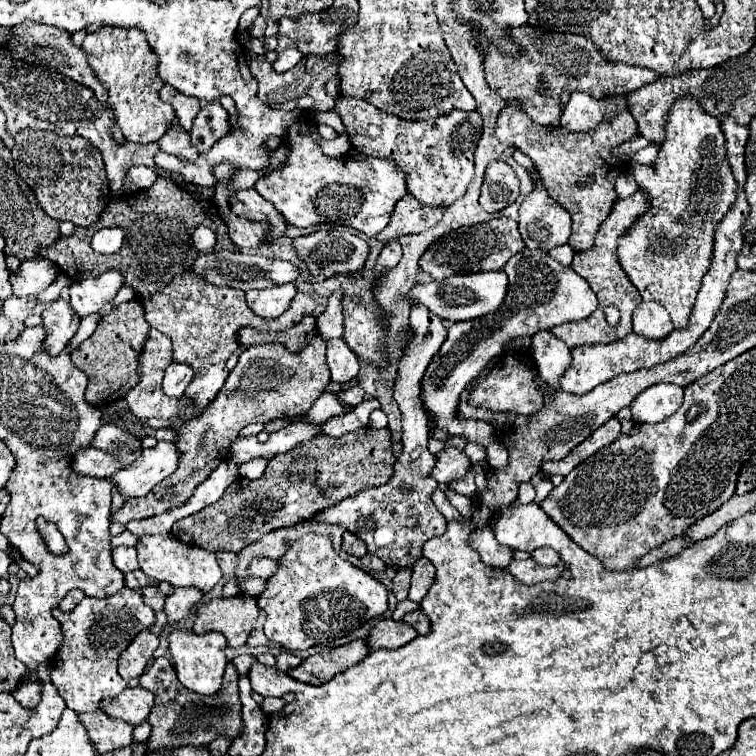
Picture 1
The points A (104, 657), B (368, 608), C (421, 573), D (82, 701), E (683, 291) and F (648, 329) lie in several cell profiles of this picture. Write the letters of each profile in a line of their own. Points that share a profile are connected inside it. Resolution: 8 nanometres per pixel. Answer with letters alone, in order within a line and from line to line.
A D
B
C
E
F

